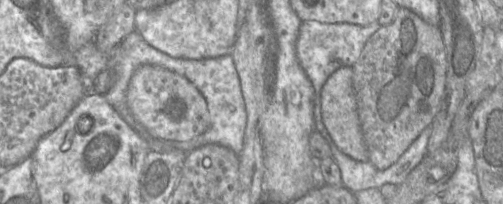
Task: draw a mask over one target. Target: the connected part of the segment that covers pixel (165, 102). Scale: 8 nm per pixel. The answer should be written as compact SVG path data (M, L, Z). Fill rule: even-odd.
M143 65L135 70L129 82L126 101L131 114L146 129L151 139L187 142L210 126L210 114L202 94L185 77L162 67Z

